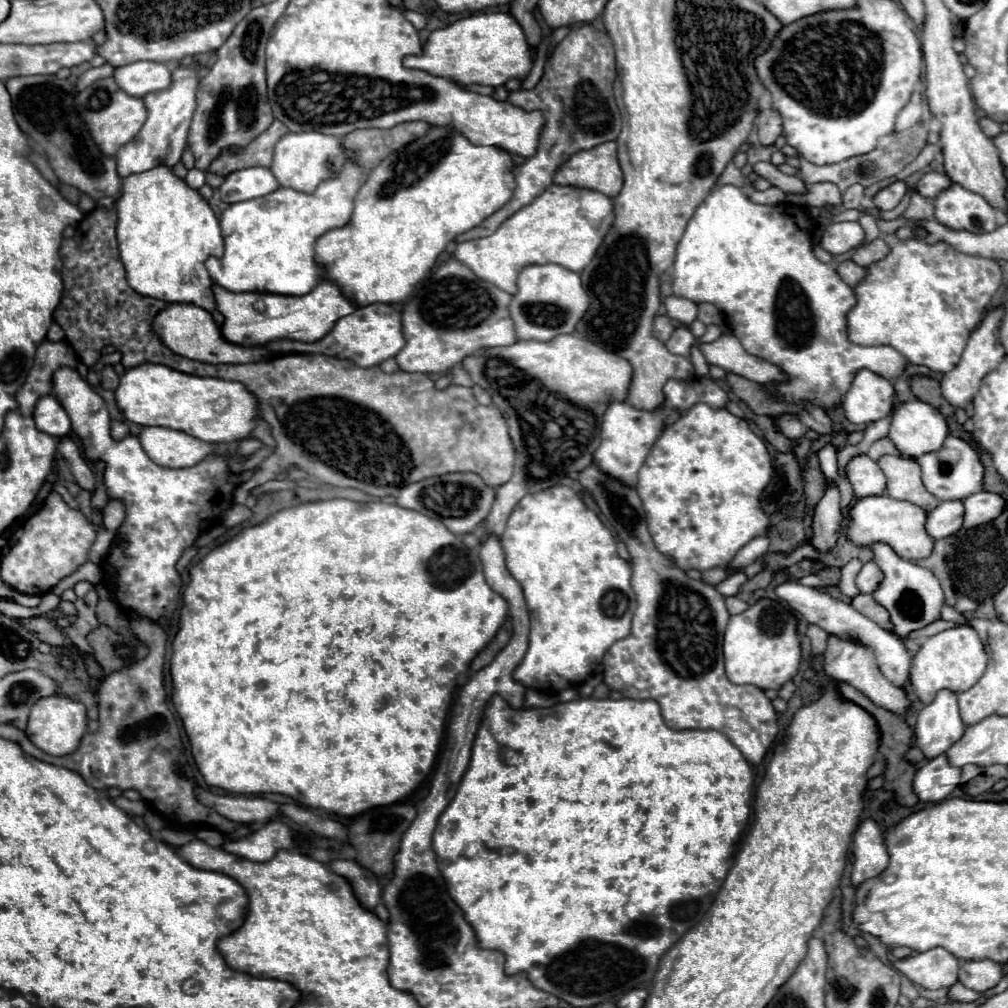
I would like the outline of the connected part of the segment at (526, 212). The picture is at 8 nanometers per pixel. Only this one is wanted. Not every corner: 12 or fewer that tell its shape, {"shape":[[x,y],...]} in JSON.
{"shape":[[551,184],[455,258],[515,294],[527,264],[581,272],[613,224],[601,192]]}

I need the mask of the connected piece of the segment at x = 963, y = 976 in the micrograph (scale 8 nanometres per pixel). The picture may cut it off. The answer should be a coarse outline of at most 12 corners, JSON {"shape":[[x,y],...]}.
{"shape":[[993,960],[961,962],[959,982],[987,992],[1001,980]]}

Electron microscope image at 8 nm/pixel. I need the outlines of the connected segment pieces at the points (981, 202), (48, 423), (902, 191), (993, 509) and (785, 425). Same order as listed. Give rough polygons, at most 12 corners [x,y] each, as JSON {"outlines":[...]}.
{"outlines":[[[955,184],[935,198],[935,218],[973,234],[997,228],[987,200]],[[55,396],[37,402],[33,420],[55,438],[71,436],[71,420]],[[893,182],[873,198],[879,210],[893,210],[907,194],[905,182]],[[995,492],[965,498],[963,528],[975,528],[1001,516],[1005,498]],[[781,414],[777,418],[787,438],[799,438],[807,432],[795,416]]]}

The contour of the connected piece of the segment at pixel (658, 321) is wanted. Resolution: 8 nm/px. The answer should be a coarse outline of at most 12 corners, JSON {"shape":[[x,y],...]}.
{"shape":[[657,316],[653,336],[667,342],[673,326],[669,316]]}

